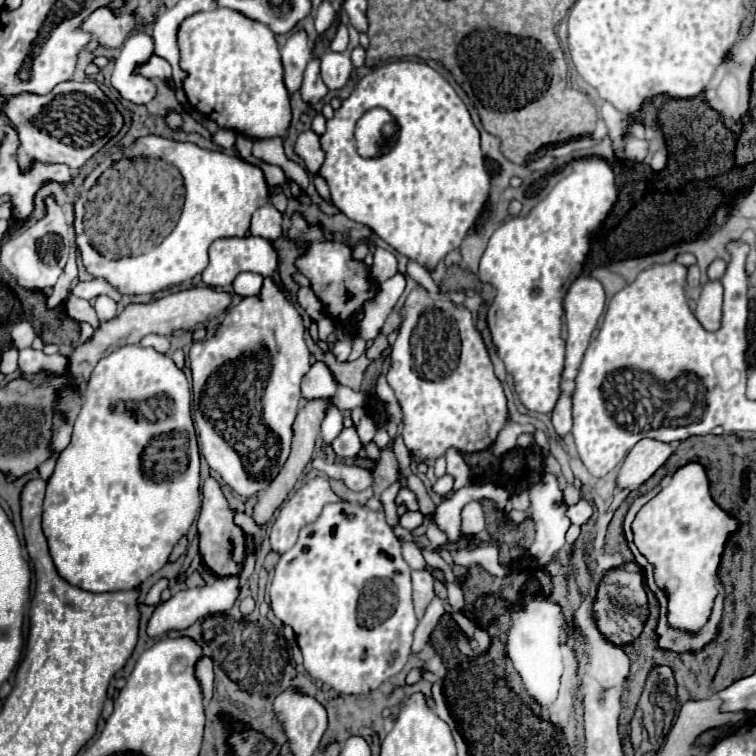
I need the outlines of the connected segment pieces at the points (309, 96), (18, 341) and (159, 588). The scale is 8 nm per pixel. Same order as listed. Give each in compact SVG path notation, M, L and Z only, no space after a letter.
M313 58L309 64L307 64L307 70L305 70L305 76L303 76L303 84L299 88L301 96L305 102L309 104L315 104L319 102L325 94L327 94L327 86L323 84L321 76L319 76L319 58Z
M21 320L21 322L11 326L11 338L13 338L15 348L21 350L25 346L31 346L31 342L35 338L35 330L33 330L33 326L27 320Z
M161 578L149 590L145 597L144 603L149 606L157 605L161 602L161 592L168 588L169 580Z

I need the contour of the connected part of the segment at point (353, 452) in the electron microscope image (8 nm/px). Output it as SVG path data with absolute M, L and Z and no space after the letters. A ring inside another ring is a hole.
M345 428L341 432L341 436L337 436L337 440L333 442L333 450L339 454L339 456L345 456L347 460L359 456L359 452L363 450L363 444L357 436L357 430L355 428Z

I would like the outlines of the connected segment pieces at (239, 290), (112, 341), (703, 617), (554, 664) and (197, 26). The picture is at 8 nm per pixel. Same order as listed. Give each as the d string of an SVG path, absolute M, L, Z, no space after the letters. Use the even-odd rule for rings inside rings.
M241 272L241 274L233 280L233 294L241 296L241 298L259 296L259 294L261 294L261 286L263 286L263 276L261 276L261 274Z
M197 286L183 292L175 292L149 304L129 304L119 316L115 316L109 322L103 322L89 342L77 346L69 354L69 360L73 360L73 376L77 376L77 380L81 380L83 384L89 380L89 372L93 372L101 356L107 356L109 352L115 352L117 348L127 344L139 344L139 340L147 334L171 336L175 330L193 330L197 324L223 314L227 306L229 306L229 294L215 292L209 286Z
M687 464L685 468L679 468L671 476L669 486L663 488L647 506L643 506L633 522L635 544L647 556L647 560L655 566L655 580L659 588L663 588L669 596L669 624L673 628L681 628L687 632L697 632L707 622L713 600L717 592L723 590L717 578L717 568L719 568L727 538L739 526L735 518L731 518L713 502L711 492L709 492L709 480L707 484L703 484L705 478L707 478L705 468L701 468L701 464Z
M529 596L523 600L519 608L513 610L507 652L511 656L515 670L523 678L527 694L543 710L549 710L549 706L557 700L557 694L559 694L559 684L563 674L563 654L561 654L563 638L565 638L565 618L563 618L561 606L555 604L551 598Z
M215 8L215 12L199 12L197 16L189 16L185 24L179 28L179 48L181 48L181 68L189 74L183 88L189 104L215 120L219 128L233 130L237 134L247 136L249 140L269 140L269 138L287 138L287 130L291 124L291 104L289 92L283 82L283 66L279 56L279 44L275 42L275 34L265 28L265 24L257 24L239 12L227 8Z

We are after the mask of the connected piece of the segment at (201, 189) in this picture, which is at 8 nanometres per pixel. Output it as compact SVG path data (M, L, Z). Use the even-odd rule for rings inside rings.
M143 136L129 148L129 152L131 156L147 152L147 158L157 156L169 160L185 180L185 202L173 232L157 248L151 248L141 256L123 256L121 260L109 260L89 244L87 234L81 228L85 225L81 221L83 204L81 200L75 202L76 246L81 250L84 266L89 274L105 278L121 294L155 294L199 276L207 268L209 246L219 238L243 238L249 232L251 214L271 200L263 170L225 152L203 150L197 144L177 142L163 136Z

